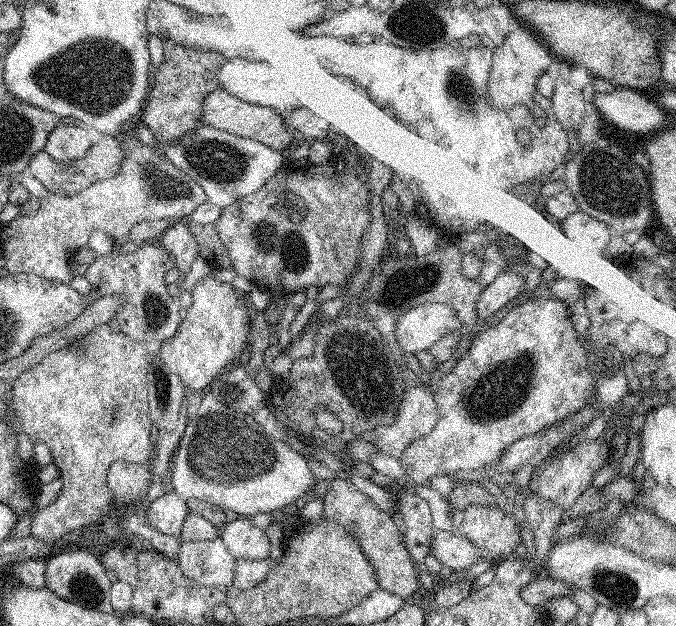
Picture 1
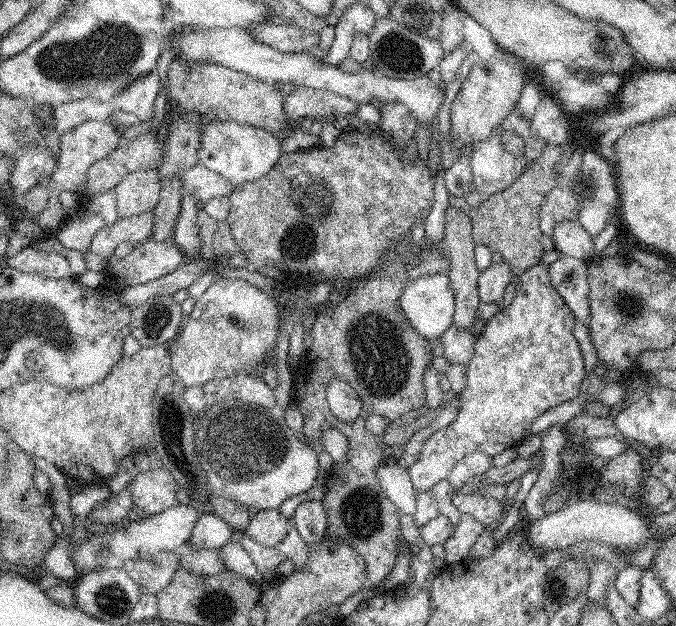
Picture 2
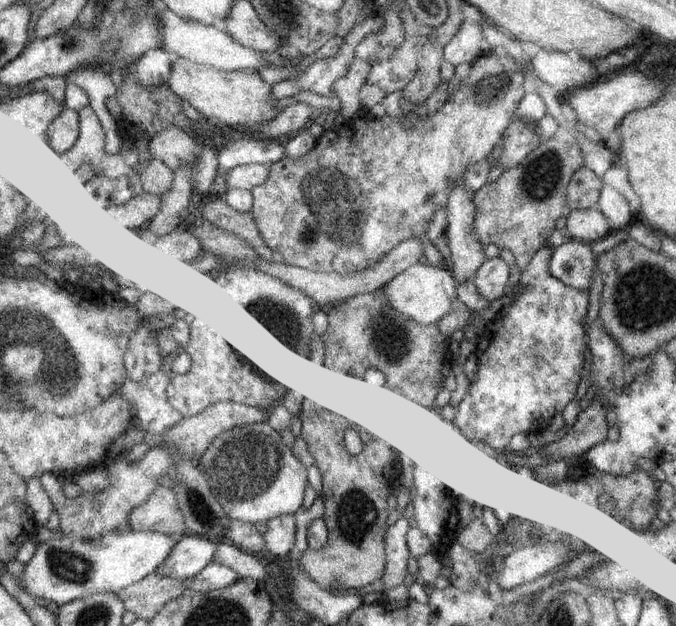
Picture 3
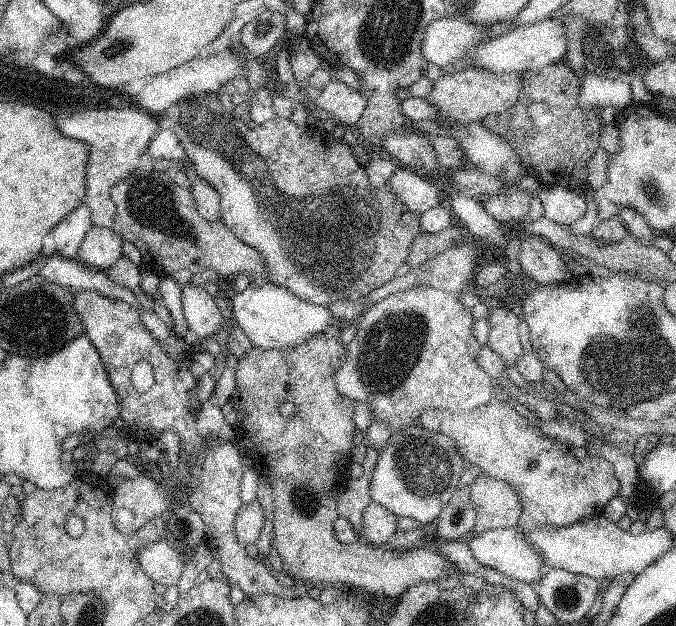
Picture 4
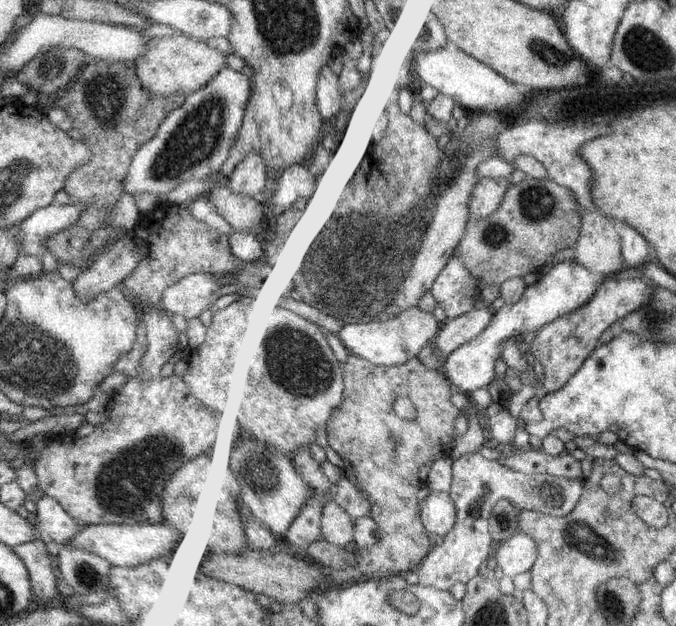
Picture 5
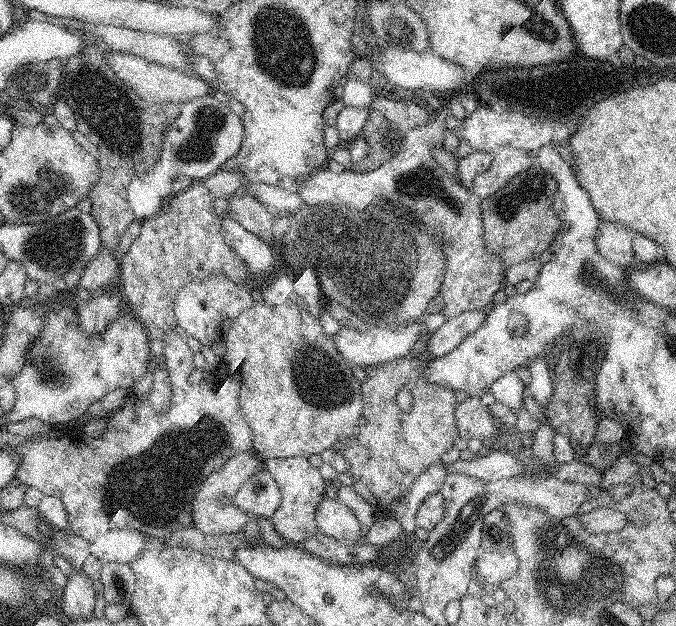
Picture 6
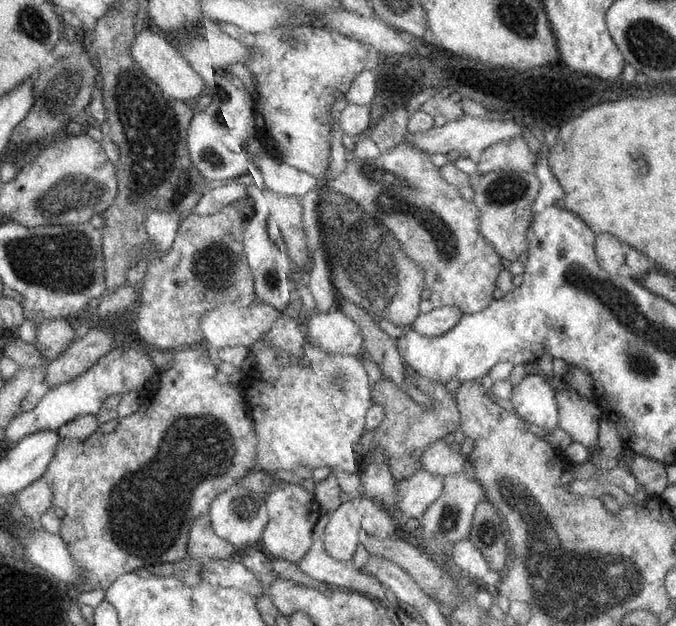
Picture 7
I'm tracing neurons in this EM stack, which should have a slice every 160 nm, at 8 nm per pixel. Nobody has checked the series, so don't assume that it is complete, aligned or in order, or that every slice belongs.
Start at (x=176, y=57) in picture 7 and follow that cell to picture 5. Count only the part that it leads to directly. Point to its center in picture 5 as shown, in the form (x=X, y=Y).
(x=171, y=65)

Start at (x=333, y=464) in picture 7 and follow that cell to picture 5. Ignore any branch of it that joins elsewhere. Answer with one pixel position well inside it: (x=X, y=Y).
(x=275, y=372)

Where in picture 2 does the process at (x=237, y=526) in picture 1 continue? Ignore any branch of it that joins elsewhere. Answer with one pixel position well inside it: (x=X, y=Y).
(x=268, y=527)

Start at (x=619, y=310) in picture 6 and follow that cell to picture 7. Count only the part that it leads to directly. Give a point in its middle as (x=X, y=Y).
(x=650, y=377)

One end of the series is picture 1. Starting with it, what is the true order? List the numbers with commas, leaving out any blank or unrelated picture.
1, 2, 3, 4, 5, 6, 7

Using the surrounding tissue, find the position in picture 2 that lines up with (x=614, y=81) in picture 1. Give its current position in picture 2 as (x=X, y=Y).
(x=598, y=67)

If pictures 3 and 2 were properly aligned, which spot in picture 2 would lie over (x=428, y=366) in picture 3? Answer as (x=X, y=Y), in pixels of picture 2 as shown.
(x=422, y=393)

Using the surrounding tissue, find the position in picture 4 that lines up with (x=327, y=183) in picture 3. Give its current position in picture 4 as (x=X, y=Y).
(x=357, y=197)

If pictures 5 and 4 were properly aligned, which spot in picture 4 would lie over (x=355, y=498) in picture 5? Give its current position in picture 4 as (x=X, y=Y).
(x=337, y=497)

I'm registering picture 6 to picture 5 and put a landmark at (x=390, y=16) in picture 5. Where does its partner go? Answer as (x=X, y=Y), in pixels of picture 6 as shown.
(x=391, y=33)

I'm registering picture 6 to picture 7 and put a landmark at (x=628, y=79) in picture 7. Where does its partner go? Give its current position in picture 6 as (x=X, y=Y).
(x=638, y=70)

